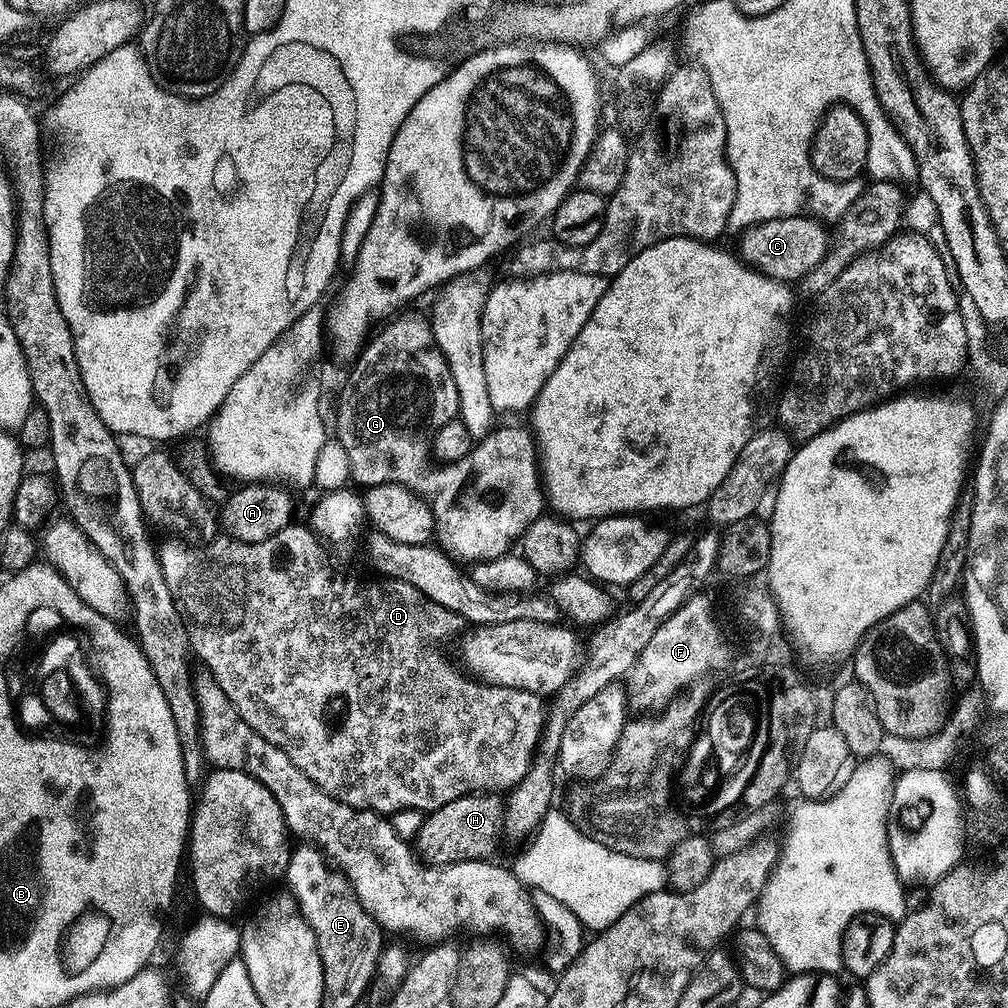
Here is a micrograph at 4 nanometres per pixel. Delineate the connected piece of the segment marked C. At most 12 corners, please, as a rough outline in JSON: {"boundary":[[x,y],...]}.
{"boundary":[[808,214],[739,233],[739,255],[788,282],[814,271],[828,232]]}

